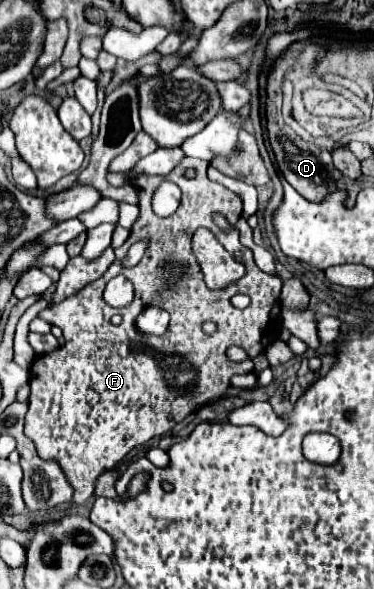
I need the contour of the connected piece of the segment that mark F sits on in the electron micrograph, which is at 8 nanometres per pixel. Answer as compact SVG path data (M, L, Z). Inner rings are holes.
M183 158L165 178L175 182L183 192L177 212L159 218L151 208L153 192L163 180L161 176L139 176L131 180L139 190L141 214L127 242L115 248L117 260L99 280L89 282L81 292L39 312L39 318L63 330L67 342L33 362L25 434L33 440L43 460L55 460L65 470L73 486L75 504L85 504L93 496L99 474L111 470L135 446L169 432L197 408L219 400L231 386L235 374L253 372L253 358L279 334L281 278L261 272L251 258L251 250L241 246L239 230L235 228L241 216L241 198L225 186L211 182L207 178L207 162L197 158ZM189 166L195 168L195 178L185 178L183 172ZM213 212L221 212L231 228L219 228L213 222ZM143 238L151 240L149 250L135 268L125 270L121 258L125 258L131 244ZM241 262L249 266L247 274ZM117 274L131 280L135 288L135 298L125 308L113 308L103 300L105 284ZM223 286L225 290L211 290ZM235 294L247 294L251 304L245 310L237 310L231 304L231 296ZM149 304L161 306L171 314L169 330L159 338L141 336L135 328L137 314ZM113 314L123 316L121 326L111 324ZM205 320L217 324L215 334L201 332L201 322ZM233 344L241 346L249 358L231 362L225 352Z

